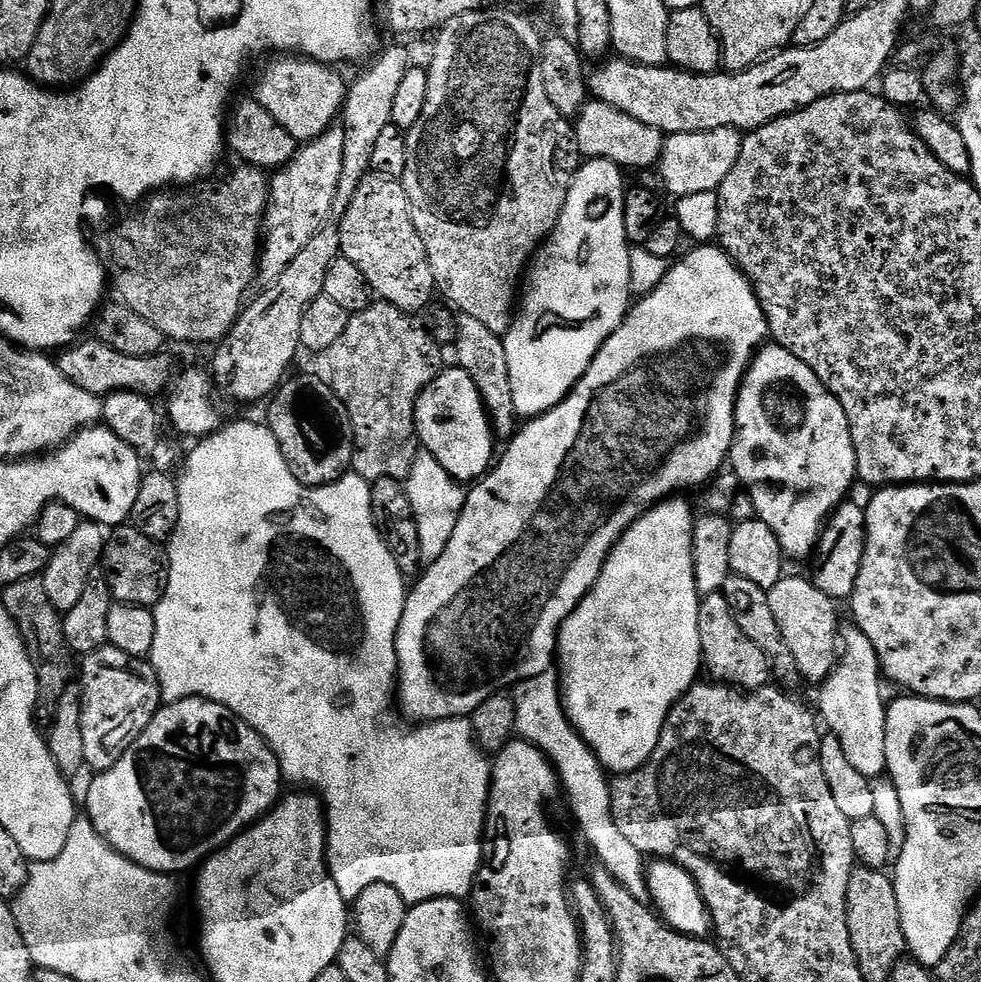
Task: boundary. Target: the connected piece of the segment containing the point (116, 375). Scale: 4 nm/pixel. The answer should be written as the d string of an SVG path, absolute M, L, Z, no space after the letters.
M99 338L91 339L81 339L63 349L59 353L58 363L63 372L76 384L90 390L95 396L104 398L109 393L132 391L149 398L156 398L156 395L162 391L165 393L173 383L176 369L174 370L174 360L168 352L156 353L153 356L122 354L122 350L114 350L114 346L106 346Z

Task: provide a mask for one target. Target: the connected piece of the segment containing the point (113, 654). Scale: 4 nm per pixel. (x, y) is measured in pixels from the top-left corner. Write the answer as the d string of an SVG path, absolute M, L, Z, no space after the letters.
M105 646L96 652L87 653L82 660L82 695L84 698L84 737L86 738L86 764L97 773L105 772L150 726L154 714L162 706L160 698L160 683L156 671L147 659L131 656L118 648Z

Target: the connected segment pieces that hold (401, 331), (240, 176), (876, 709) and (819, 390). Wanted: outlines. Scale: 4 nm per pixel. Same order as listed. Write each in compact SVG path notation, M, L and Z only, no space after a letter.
M374 302L366 310L353 312L349 315L348 325L344 333L342 333L342 338L338 338L338 342L334 342L334 346L330 346L326 353L328 364L332 367L330 383L338 394L338 398L346 406L346 410L350 414L350 422L354 426L354 434L356 435L356 449L354 450L354 458L352 459L352 472L369 482L378 478L394 478L395 480L403 481L412 473L412 467L422 448L420 434L416 431L416 403L420 395L426 390L426 386L430 386L430 382L434 382L436 377L440 375L442 363L440 358L441 345L437 344L427 327L421 321L419 324L416 319L415 315L406 313L402 309L393 306L393 304Z
M241 163L239 167L225 176L153 192L129 220L122 221L108 236L107 259L114 273L114 286L120 290L119 299L130 310L154 322L169 341L215 345L228 335L246 307L244 295L258 276L270 176L265 169L250 164Z
M854 630L854 632L850 633L846 636L846 643L842 648L842 655L839 657L838 663L836 665L836 669L829 674L827 680L824 681L822 687L819 689L820 692L820 708L819 711L822 713L824 711L823 719L826 721L828 719L828 724L831 731L835 734L838 739L842 742L842 746L846 750L847 757L850 758L850 762L858 769L862 775L869 778L877 778L876 776L885 775L886 769L888 768L888 704L886 703L886 699L884 700L884 688L880 685L880 680L882 681L882 669L880 667L880 655L874 650L874 646L870 642L870 638L866 636L864 631Z
M777 342L765 343L757 351L740 385L740 397L736 400L736 441L732 443L730 464L741 485L752 487L755 515L771 525L779 535L784 552L796 560L807 556L809 559L815 553L828 517L844 503L852 483L857 483L852 424L839 396L820 381L806 361Z

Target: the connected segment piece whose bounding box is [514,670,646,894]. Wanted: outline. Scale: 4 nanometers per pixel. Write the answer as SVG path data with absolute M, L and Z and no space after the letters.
M549 670L529 680L522 680L515 685L514 695L516 698L516 732L523 739L529 740L532 744L540 747L556 765L566 792L568 788L568 796L572 799L572 808L576 811L576 818L584 830L584 836L588 839L593 850L600 855L599 863L606 870L610 870L612 877L625 884L631 892L643 893L646 888L645 853L640 852L638 846L634 846L634 842L630 842L630 838L626 838L626 834L622 834L622 830L618 828L618 822L612 813L612 789L609 777L606 775L604 765L596 757L596 753L592 751L592 747L580 736L580 733L576 731L575 725L568 718L562 695L561 673L556 670Z

